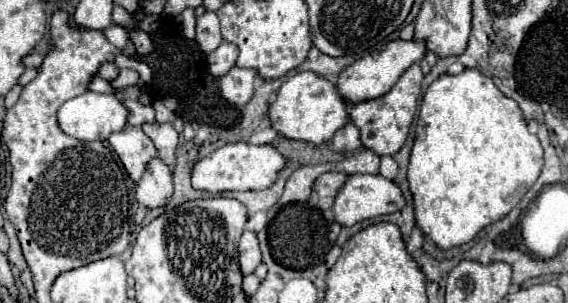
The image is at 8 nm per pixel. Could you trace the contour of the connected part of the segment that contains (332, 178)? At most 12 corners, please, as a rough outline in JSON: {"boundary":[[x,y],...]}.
{"boundary":[[323,173],[313,183],[317,209],[327,211],[345,183],[343,173]]}

